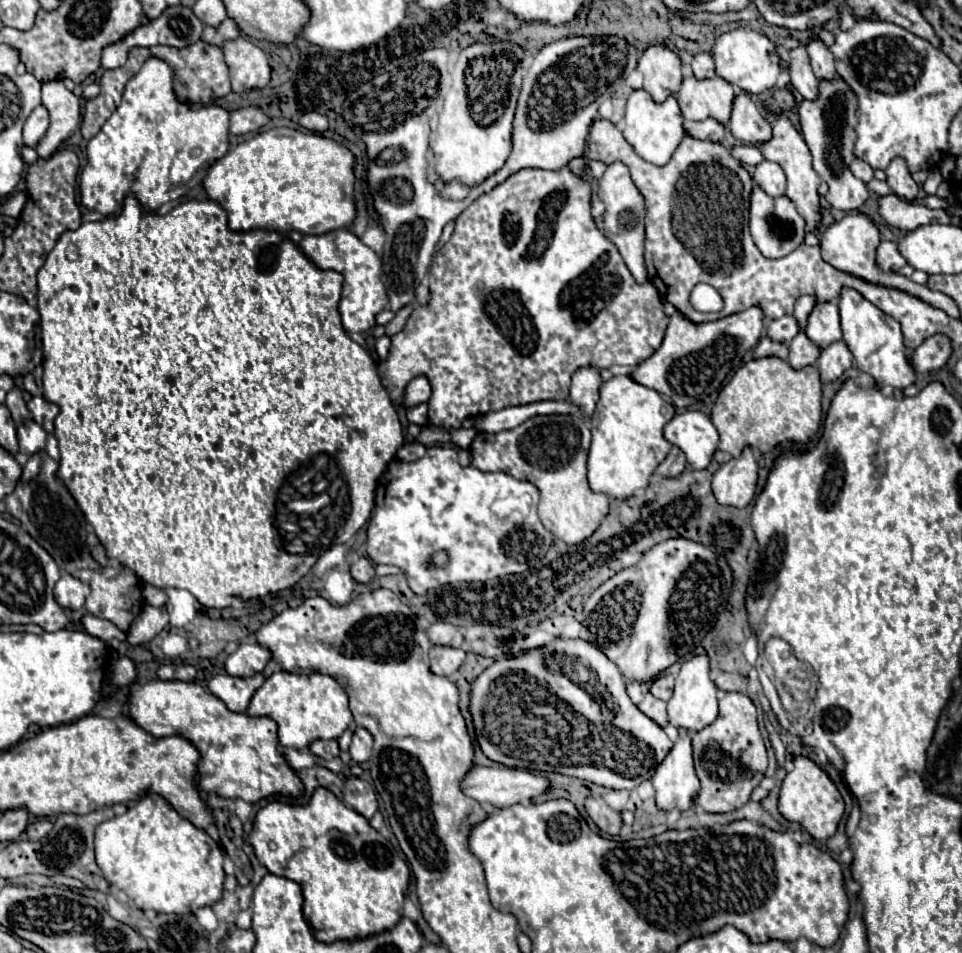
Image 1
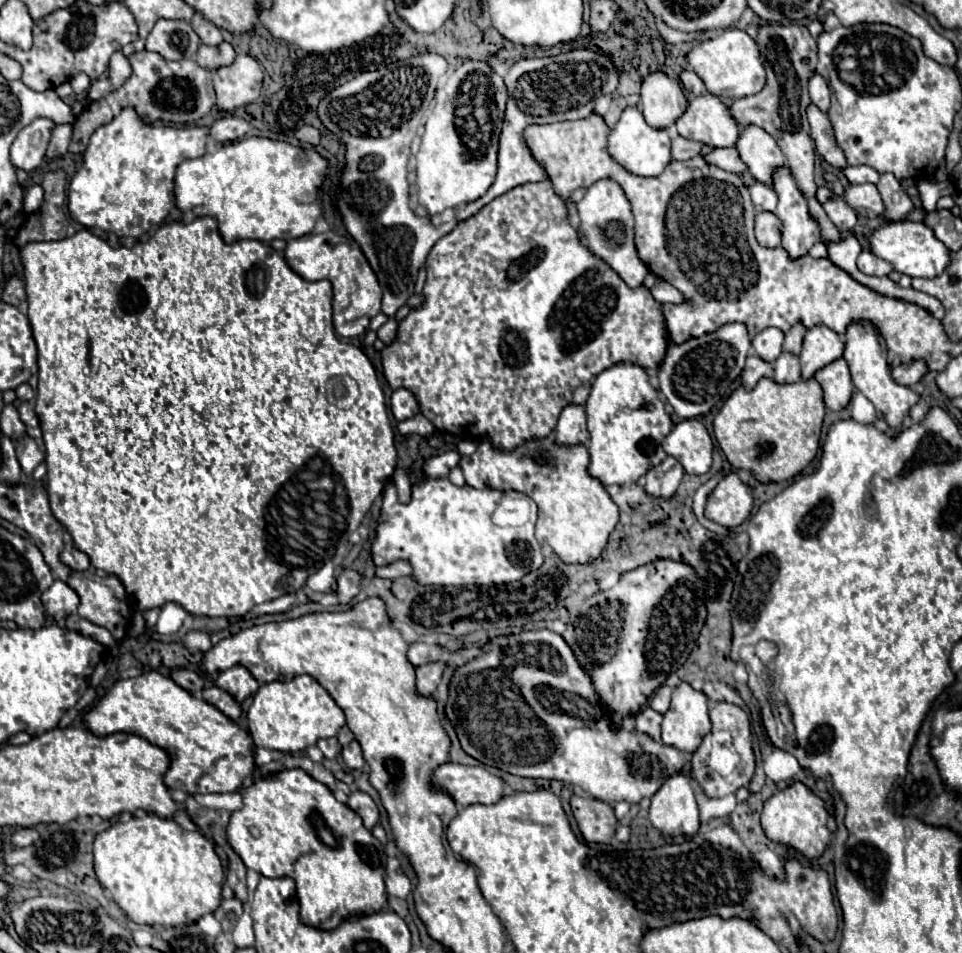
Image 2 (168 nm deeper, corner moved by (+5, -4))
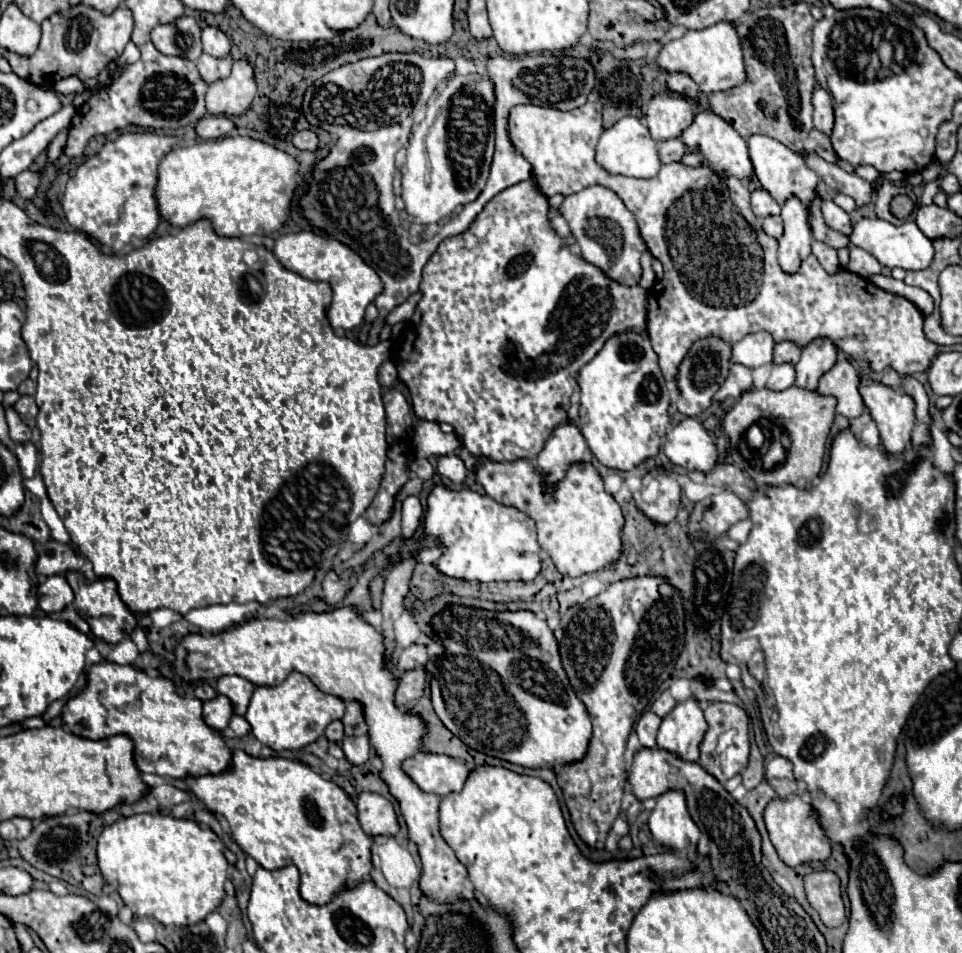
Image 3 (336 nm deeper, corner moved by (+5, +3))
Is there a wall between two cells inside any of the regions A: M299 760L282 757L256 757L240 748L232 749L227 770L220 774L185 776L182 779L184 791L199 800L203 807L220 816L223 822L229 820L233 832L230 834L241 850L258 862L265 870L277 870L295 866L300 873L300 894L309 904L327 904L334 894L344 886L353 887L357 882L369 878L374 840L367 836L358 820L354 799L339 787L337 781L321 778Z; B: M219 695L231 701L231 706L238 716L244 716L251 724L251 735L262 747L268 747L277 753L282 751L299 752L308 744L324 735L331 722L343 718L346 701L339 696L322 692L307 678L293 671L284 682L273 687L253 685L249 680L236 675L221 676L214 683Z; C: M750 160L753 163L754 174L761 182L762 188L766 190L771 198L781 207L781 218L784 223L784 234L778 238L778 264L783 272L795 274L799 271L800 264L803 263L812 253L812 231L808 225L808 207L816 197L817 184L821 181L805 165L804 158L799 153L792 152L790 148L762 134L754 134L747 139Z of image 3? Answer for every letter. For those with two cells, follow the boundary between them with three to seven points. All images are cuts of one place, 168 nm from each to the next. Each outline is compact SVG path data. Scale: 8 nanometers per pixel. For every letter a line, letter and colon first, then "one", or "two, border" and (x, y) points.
A: one
B: two, border (256, 687), (250, 697), (244, 716)
C: two, border (782, 207), (782, 204), (790, 196), (794, 196), (806, 209)

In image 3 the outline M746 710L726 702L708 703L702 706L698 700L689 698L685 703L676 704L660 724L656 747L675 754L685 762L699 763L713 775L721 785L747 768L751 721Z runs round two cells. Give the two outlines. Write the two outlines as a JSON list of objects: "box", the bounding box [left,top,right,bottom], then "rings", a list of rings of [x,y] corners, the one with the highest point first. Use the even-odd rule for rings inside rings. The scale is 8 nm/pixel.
[{"box":[656,697,708,763],"rings":[[[692,697],[685,703],[676,704],[661,721],[656,747],[685,762],[698,763],[700,745],[708,729],[702,709],[703,706]]]},{"box":[698,702,751,785],"rings":[[[726,702],[708,703],[702,709],[708,729],[700,745],[698,763],[709,774],[713,775],[721,785],[725,785],[736,774],[742,774],[747,768],[750,754],[749,729],[751,728],[751,721],[745,711],[740,706]]]}]

